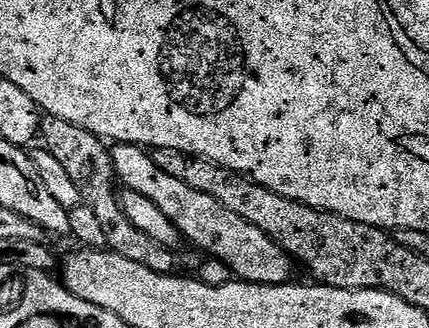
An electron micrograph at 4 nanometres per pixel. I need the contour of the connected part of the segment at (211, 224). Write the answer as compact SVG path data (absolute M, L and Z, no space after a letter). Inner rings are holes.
M115 144L111 148L111 157L115 167L118 183L123 188L137 190L137 194L145 194L169 218L179 231L180 237L187 240L195 248L200 248L212 260L225 262L229 270L240 280L248 284L286 284L292 279L293 261L285 249L273 238L267 236L265 230L253 226L241 214L233 214L217 198L205 194L201 190L193 190L181 178L173 178L173 174L165 174L157 162L153 162L150 151L138 144Z

